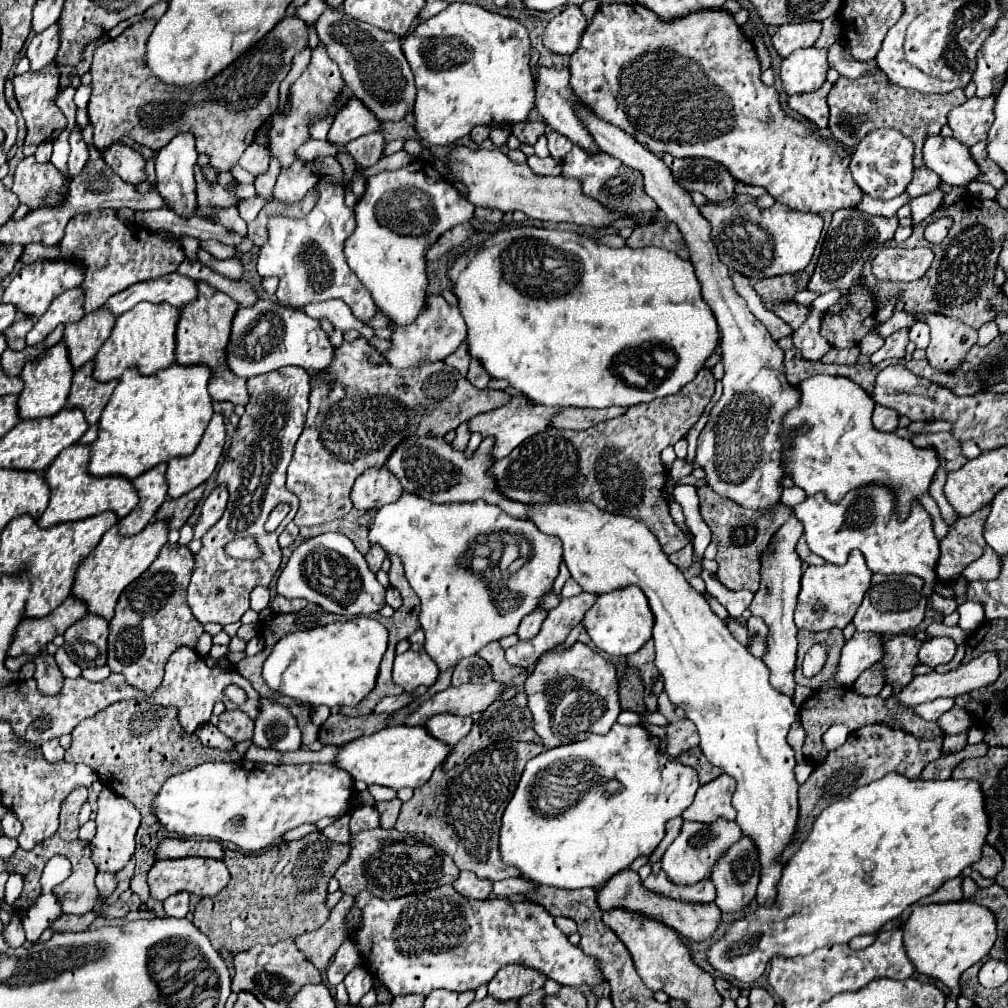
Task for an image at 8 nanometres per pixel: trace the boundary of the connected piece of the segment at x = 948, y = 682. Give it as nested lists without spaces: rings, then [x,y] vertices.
[[[984,652],[978,658],[974,658],[972,662],[962,664],[956,670],[950,670],[950,672],[944,672],[944,674],[930,672],[926,676],[914,676],[914,680],[894,698],[900,700],[906,706],[916,706],[916,704],[930,702],[930,700],[936,700],[936,698],[942,698],[942,696],[956,698],[960,694],[966,694],[966,692],[972,692],[972,690],[982,690],[982,688],[994,684],[998,680],[998,676],[1000,676],[1000,666],[994,662],[994,652]]]

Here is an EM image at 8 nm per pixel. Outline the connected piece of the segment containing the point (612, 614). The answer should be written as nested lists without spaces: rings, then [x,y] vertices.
[[[628,586],[624,590],[614,590],[598,596],[596,604],[586,612],[584,626],[596,644],[596,648],[608,652],[610,656],[630,656],[638,652],[650,638],[654,628],[654,614],[650,612],[650,604],[646,604],[646,596],[640,588]]]

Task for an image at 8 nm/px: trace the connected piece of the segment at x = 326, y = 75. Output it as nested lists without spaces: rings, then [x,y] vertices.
[[[318,42],[318,46],[312,50],[312,60],[308,68],[302,72],[302,76],[290,86],[288,100],[282,108],[276,108],[270,114],[270,152],[278,158],[278,162],[286,164],[286,168],[292,166],[292,162],[298,160],[296,148],[310,140],[310,120],[312,118],[326,118],[330,106],[338,100],[338,96],[344,92],[346,84],[338,72],[338,64],[330,60],[326,46]]]

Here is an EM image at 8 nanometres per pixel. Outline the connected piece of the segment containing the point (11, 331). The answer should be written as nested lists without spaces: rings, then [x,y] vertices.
[[[30,314],[18,316],[18,320],[4,332],[6,338],[8,338],[8,346],[12,350],[22,350],[26,346],[24,338],[32,330],[32,326],[34,326],[34,316],[30,316]]]

